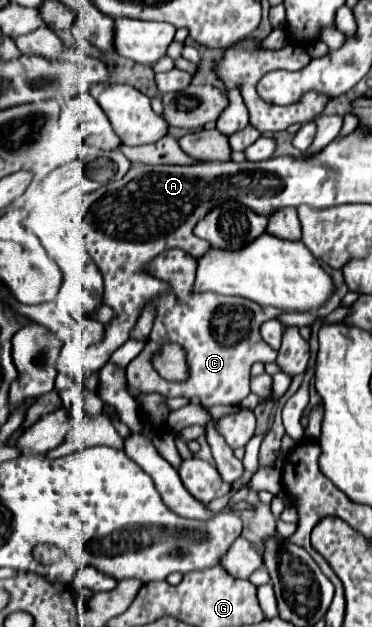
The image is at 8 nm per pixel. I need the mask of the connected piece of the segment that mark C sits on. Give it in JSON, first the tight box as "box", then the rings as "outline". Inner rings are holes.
{"box":[127,250,283,406],"outline":[[[167,250],[159,254],[149,268],[151,274],[163,278],[171,284],[169,292],[153,298],[157,306],[157,318],[147,344],[139,356],[135,356],[127,366],[127,382],[135,392],[159,392],[163,396],[185,396],[189,400],[201,402],[203,406],[233,404],[239,406],[243,398],[249,396],[249,370],[255,362],[275,362],[277,350],[267,346],[259,336],[259,326],[283,314],[283,310],[255,306],[247,298],[223,298],[213,292],[193,294],[191,286],[195,280],[195,258],[183,250]],[[165,344],[179,344],[187,354],[189,378],[185,382],[165,382],[155,366],[153,356]]]}

